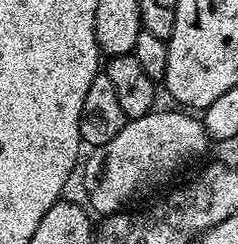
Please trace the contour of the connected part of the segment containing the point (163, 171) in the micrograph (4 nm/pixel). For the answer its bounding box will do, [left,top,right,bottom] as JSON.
[84,108,211,216]

